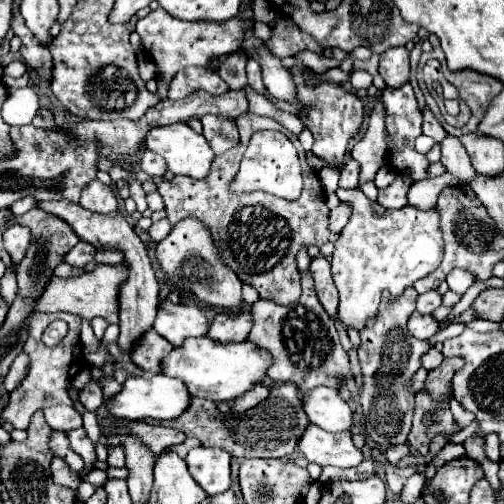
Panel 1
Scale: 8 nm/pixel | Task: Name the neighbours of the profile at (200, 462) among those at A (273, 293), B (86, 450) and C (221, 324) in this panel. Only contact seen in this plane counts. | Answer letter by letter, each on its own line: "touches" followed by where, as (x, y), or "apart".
A: apart
B: apart
C: apart

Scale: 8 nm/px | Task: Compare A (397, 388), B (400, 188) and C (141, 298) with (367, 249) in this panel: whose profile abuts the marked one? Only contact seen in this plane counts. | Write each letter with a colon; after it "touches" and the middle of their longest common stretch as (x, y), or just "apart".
A: touches (387, 302)
B: touches (389, 208)
C: apart

